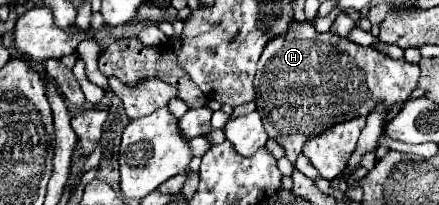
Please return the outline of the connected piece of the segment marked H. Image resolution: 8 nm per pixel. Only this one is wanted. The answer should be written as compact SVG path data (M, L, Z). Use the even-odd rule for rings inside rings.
M292 19L286 35L278 35L278 37L270 39L270 43L266 43L266 47L264 47L264 53L258 63L258 81L256 81L256 99L254 101L256 101L256 111L262 117L268 137L274 139L286 151L286 157L290 159L290 163L296 163L298 155L302 153L302 145L312 135L318 135L324 129L328 129L336 123L342 123L346 119L366 117L376 103L384 103L386 107L390 107L392 103L406 101L410 97L410 93L416 89L418 77L420 77L418 65L406 63L404 59L394 61L388 55L376 51L374 47L356 45L350 39L338 37L330 31L318 33L312 23L308 23L308 21L300 23L300 21ZM262 67L268 73L266 79L260 77Z

